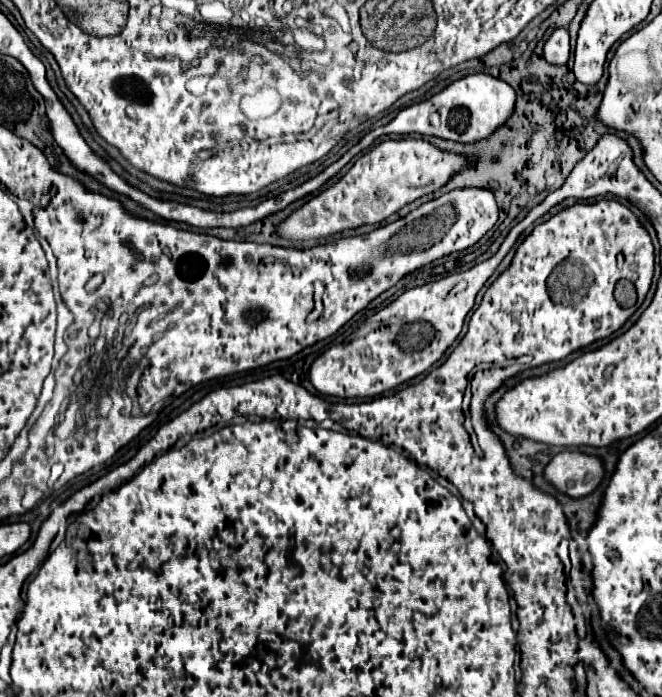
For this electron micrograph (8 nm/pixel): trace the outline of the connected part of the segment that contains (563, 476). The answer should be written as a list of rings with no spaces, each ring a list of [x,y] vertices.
[[[561,452],[547,464],[543,478],[569,498],[583,498],[599,486],[603,478],[603,464],[595,456]]]

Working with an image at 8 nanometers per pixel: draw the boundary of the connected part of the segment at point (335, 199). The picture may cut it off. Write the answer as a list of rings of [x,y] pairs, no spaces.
[[[411,138],[385,140],[385,142],[377,144],[373,150],[365,152],[339,182],[335,182],[325,192],[319,192],[309,202],[305,202],[297,210],[293,210],[291,216],[285,218],[277,226],[277,236],[285,238],[285,240],[319,240],[319,238],[329,238],[329,236],[335,236],[335,234],[341,234],[345,230],[353,230],[359,226],[381,224],[385,218],[389,218],[391,214],[395,214],[403,206],[407,206],[413,200],[441,188],[465,164],[467,164],[467,158],[461,158],[461,156],[449,154],[449,152],[441,152],[425,140],[411,140]]]

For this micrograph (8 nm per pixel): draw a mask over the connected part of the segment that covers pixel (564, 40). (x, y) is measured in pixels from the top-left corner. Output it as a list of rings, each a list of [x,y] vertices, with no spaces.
[[[559,28],[551,34],[551,38],[545,42],[545,58],[551,64],[565,64],[569,58],[569,32],[565,28]]]

